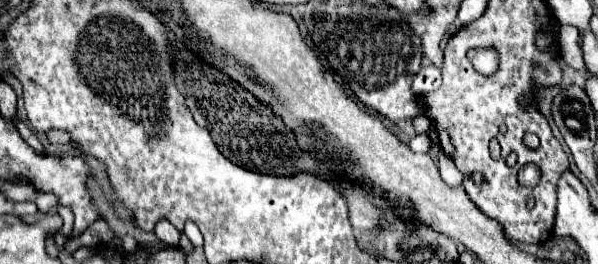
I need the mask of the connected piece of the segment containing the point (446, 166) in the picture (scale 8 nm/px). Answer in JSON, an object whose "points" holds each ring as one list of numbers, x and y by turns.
{"points":[[441,153,441,157,439,157,439,171,441,171,443,181,445,181,449,187,463,185,463,181,465,181,463,173,461,173,461,171,453,165,453,161,451,161,447,155,443,155,443,153]]}

